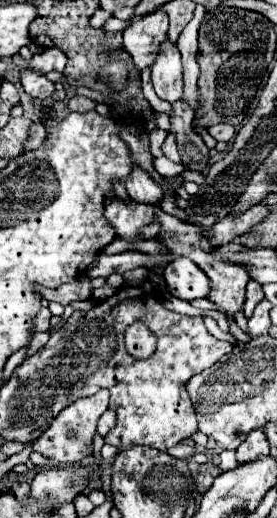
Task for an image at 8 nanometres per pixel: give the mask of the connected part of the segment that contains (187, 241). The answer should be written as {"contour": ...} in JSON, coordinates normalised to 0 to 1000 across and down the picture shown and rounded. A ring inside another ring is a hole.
{"contour":[[[560,400],[560,423],[574,423],[574,434],[581,434],[581,446],[574,446],[574,454],[560,461],[581,465],[588,477],[610,481],[610,488],[682,496],[690,504],[711,508],[711,515],[755,535],[747,577],[776,585],[776,597],[791,604],[805,604],[819,612],[819,620],[841,620],[848,604],[863,604],[877,597],[877,585],[884,585],[884,550],[899,542],[899,531],[884,527],[884,519],[870,519],[870,512],[827,512],[827,508],[798,504],[769,488],[769,477],[755,473],[755,465],[711,446],[704,434],[646,427],[639,419],[596,411],[581,400]]]}

